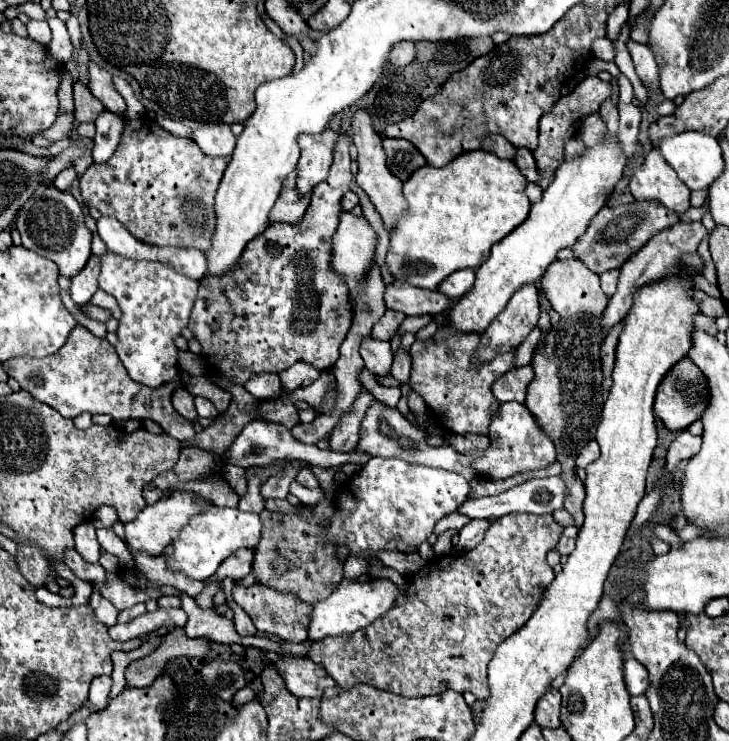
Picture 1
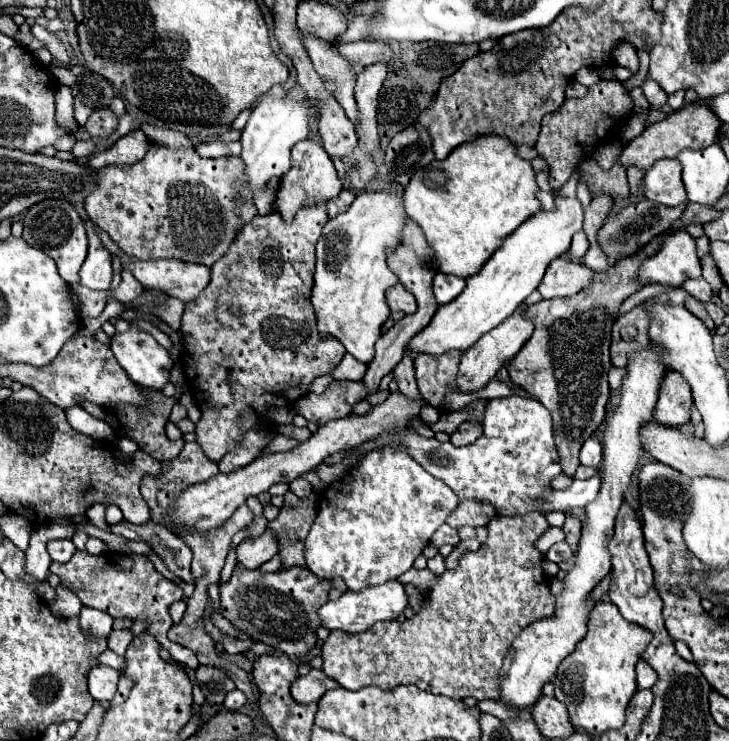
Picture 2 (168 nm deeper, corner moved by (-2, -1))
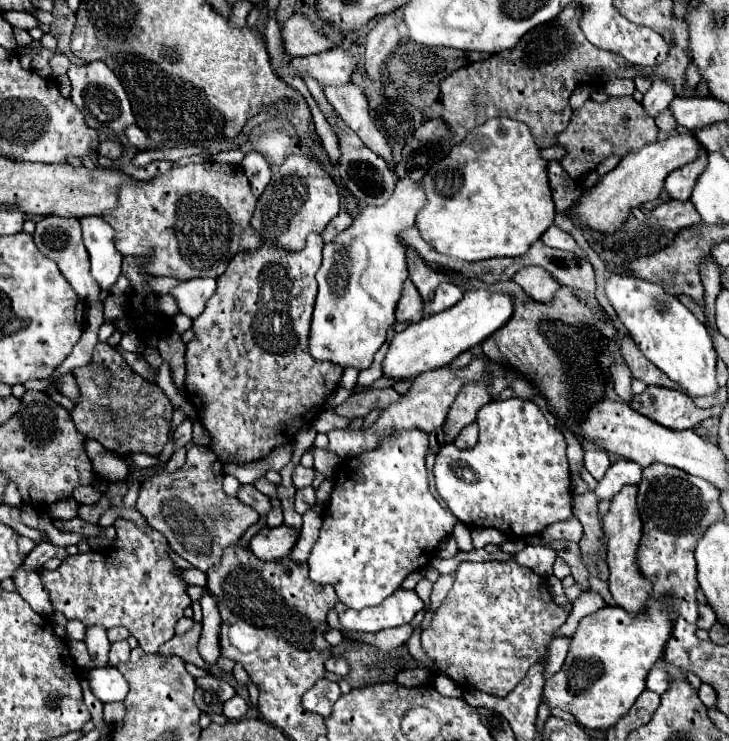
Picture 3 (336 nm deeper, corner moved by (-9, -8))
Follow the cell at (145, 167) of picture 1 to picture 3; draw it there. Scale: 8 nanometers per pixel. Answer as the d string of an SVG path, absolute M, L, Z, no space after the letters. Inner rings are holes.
M190 163L184 167L172 167L164 175L156 175L150 181L124 183L120 187L118 205L102 215L114 233L116 249L126 257L144 257L142 263L148 275L168 275L174 279L194 279L194 277L220 277L228 261L238 251L258 249L260 235L252 229L250 219L256 207L256 197L250 191L250 183L240 165L220 165L220 163Z

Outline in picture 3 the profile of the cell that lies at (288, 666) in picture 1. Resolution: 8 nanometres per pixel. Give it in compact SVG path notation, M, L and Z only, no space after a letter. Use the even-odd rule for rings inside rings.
M320 679L314 683L312 689L308 689L302 697L302 705L304 709L312 711L312 713L318 713L322 717L328 717L330 715L330 709L332 705L336 703L336 699L342 695L338 683L334 681L328 681L328 679Z

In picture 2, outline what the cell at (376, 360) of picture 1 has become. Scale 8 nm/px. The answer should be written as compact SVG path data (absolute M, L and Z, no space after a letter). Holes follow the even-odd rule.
M395 184L389 192L361 192L347 212L323 226L317 242L317 268L311 290L317 328L323 338L339 340L363 364L373 360L373 346L381 336L381 324L389 318L385 290L399 280L387 266L387 250L401 242L405 220L403 186Z

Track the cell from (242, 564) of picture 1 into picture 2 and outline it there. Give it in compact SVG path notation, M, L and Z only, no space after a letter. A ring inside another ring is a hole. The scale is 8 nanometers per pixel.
M265 530L265 534L257 536L257 540L245 538L237 546L237 562L245 568L251 568L251 570L259 568L275 554L277 554L277 540L275 540L273 532L269 532L269 530Z

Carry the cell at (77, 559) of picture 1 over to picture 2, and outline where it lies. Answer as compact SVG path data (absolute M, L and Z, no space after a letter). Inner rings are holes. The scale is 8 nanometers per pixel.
M51 540L47 542L47 552L55 562L67 562L73 554L73 542L71 540Z

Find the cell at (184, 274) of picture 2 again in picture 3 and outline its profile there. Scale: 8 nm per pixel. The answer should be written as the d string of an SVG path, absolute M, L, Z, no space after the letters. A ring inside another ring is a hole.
M196 277L196 279L180 281L176 287L170 289L170 295L176 299L180 311L194 319L204 311L214 291L216 291L216 279Z

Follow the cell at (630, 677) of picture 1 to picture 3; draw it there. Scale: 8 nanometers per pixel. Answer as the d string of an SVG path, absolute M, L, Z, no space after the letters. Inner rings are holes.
M652 667L652 671L646 677L646 687L658 695L662 695L668 689L668 673L662 667Z

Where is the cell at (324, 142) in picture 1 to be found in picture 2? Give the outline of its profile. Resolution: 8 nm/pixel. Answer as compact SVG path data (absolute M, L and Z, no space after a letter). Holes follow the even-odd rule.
M301 140L291 148L291 170L281 178L281 188L277 190L277 208L273 212L281 214L285 222L293 222L297 210L315 206L317 202L329 202L341 190L343 186L337 178L337 170L323 146L315 144L313 140Z

